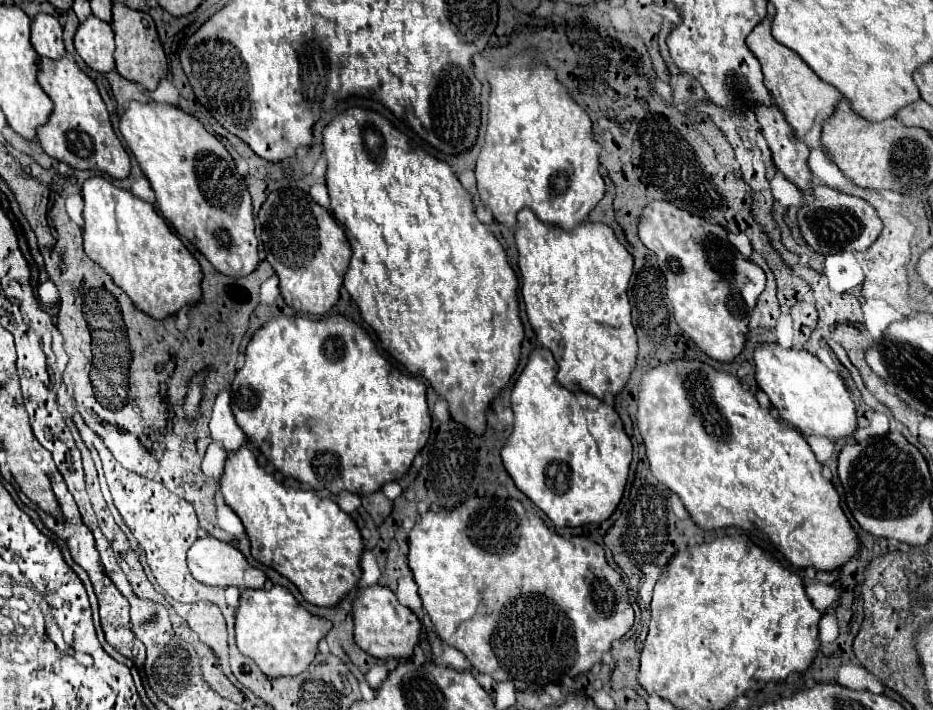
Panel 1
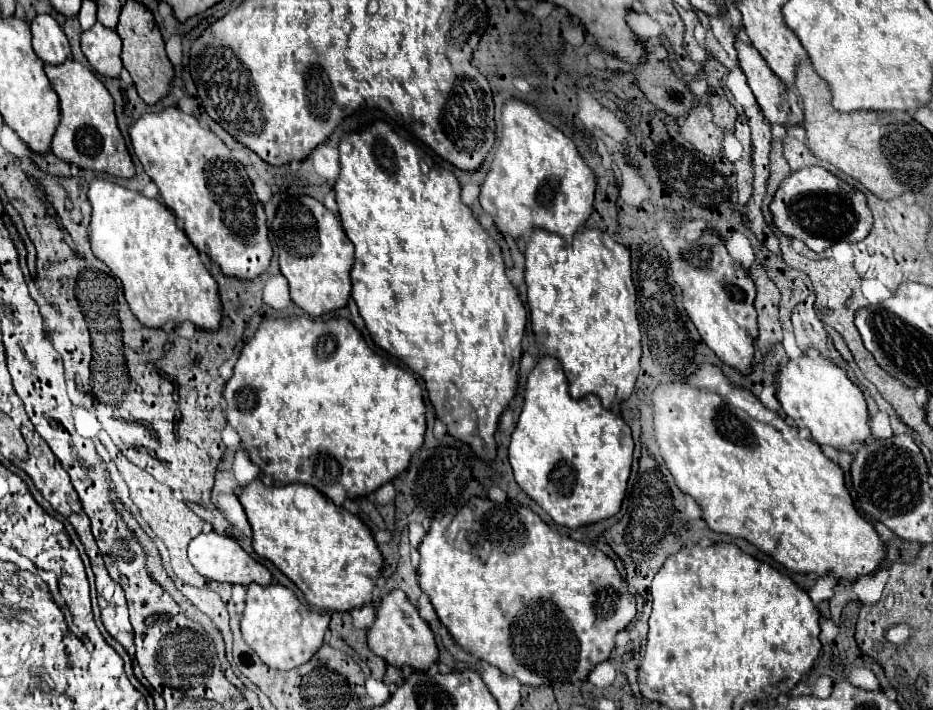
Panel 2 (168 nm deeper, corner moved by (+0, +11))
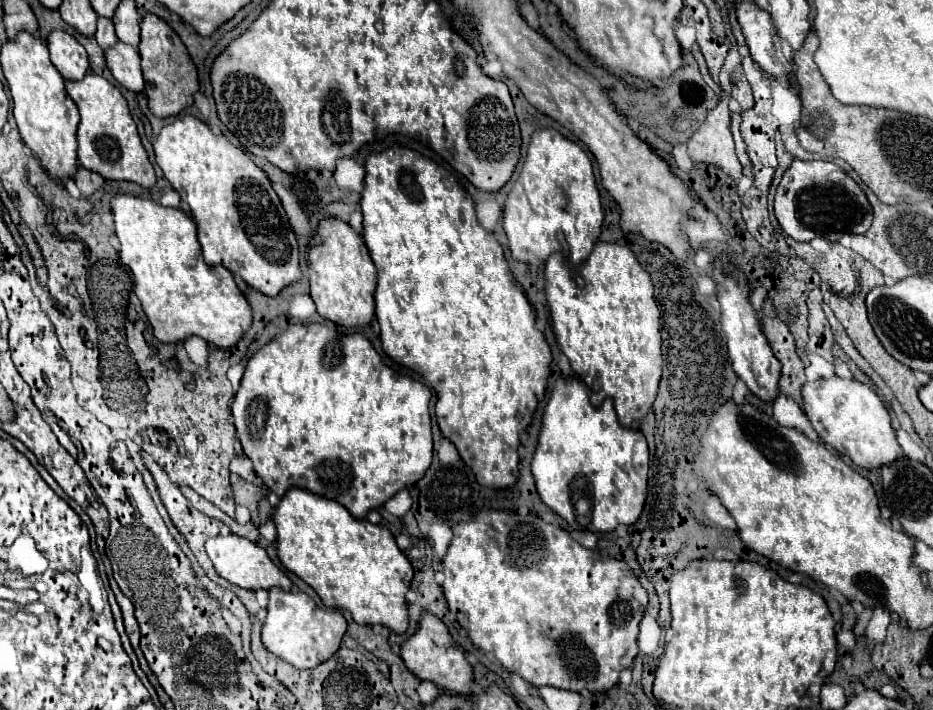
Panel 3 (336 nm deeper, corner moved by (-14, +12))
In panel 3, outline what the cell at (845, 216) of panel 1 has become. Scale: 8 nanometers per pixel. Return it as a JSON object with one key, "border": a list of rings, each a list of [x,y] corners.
{"border":[[[796,158],[792,162],[778,184],[774,214],[782,230],[798,242],[810,242],[816,236],[828,236],[834,232],[866,234],[872,226],[872,206],[862,188],[846,176],[842,168],[824,160],[804,162]]]}

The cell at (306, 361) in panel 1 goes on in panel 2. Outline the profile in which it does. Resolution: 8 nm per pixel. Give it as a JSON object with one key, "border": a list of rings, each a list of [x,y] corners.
{"border":[[[292,317],[284,319],[266,319],[256,335],[244,345],[236,365],[234,365],[234,375],[224,387],[224,399],[226,399],[226,419],[228,425],[234,427],[234,431],[240,435],[242,447],[248,451],[248,457],[254,465],[260,467],[264,475],[270,475],[276,483],[306,483],[316,487],[320,493],[330,497],[338,507],[346,499],[356,499],[356,497],[366,497],[374,493],[378,487],[384,483],[390,483],[394,477],[398,477],[402,471],[408,469],[410,459],[414,453],[422,447],[422,437],[426,431],[426,419],[424,419],[424,401],[422,401],[422,389],[418,381],[408,373],[402,371],[398,365],[392,365],[388,359],[380,357],[374,353],[360,333],[354,329],[354,325],[346,319],[332,319],[332,321],[322,321],[322,319],[310,319],[310,317],[298,317],[292,321]]]}

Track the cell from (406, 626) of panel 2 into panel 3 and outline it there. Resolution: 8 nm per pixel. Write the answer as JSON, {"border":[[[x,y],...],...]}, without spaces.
{"border":[[[424,610],[420,616],[418,630],[402,642],[400,646],[400,658],[408,666],[408,670],[420,678],[420,680],[430,680],[446,690],[460,692],[460,694],[470,694],[470,682],[472,682],[472,666],[466,662],[464,652],[454,644],[446,624],[434,616],[432,612]]]}

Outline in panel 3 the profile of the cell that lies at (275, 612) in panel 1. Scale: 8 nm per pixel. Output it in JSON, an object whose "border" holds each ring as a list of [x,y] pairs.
{"border":[[[270,588],[268,594],[268,616],[262,626],[262,644],[272,654],[302,670],[316,668],[338,650],[346,632],[346,618],[340,610],[320,608],[304,592],[284,592],[280,588]]]}

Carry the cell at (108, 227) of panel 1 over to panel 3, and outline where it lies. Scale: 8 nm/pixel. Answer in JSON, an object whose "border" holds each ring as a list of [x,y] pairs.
{"border":[[[132,194],[114,196],[112,214],[116,238],[120,240],[120,260],[122,264],[130,266],[134,274],[136,296],[142,302],[142,310],[148,316],[154,336],[160,342],[182,342],[188,336],[200,336],[206,342],[216,344],[218,348],[230,348],[232,344],[236,344],[252,324],[250,306],[244,294],[238,290],[232,274],[224,266],[202,266],[202,250],[196,238],[194,220],[178,208],[166,208],[158,202]]]}

